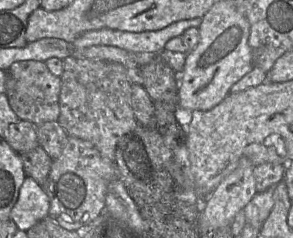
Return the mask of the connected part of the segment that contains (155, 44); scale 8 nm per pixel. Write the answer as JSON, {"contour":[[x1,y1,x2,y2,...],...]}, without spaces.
{"contour":[[202,18,181,20,157,31,128,32,103,28,83,33,72,44,75,49,91,46,113,46,129,52,160,53,166,43,177,36,181,36,191,27,199,28]]}

